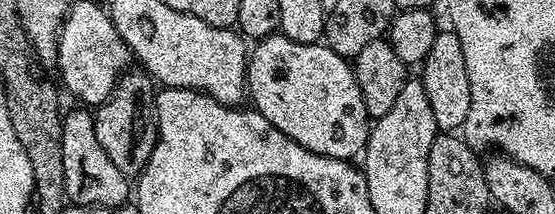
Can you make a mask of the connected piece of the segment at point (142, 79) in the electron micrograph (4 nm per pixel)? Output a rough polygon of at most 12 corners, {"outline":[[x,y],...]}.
{"outline":[[128,70],[94,109],[97,142],[138,177],[159,137],[156,85]]}

